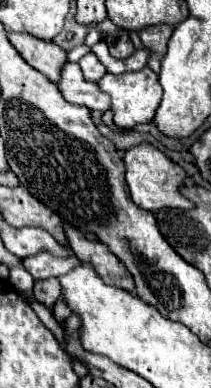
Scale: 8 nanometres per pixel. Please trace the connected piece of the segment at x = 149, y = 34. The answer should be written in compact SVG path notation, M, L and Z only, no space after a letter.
M168 24L148 26L148 28L140 30L138 34L140 34L140 40L142 40L144 48L148 48L152 52L158 52L158 54L164 54L166 52L166 42L172 34L172 26L168 26Z

